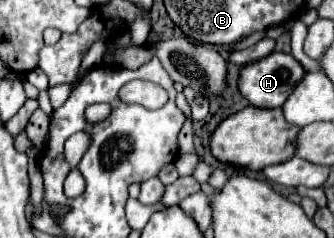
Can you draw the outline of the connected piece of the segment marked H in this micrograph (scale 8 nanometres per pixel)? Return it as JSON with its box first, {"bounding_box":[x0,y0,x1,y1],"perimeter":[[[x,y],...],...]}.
{"bounding_box":[238,52,304,108],"perimeter":[[[272,52],[258,62],[242,66],[238,90],[256,108],[280,108],[302,76],[304,68],[290,54]]]}

